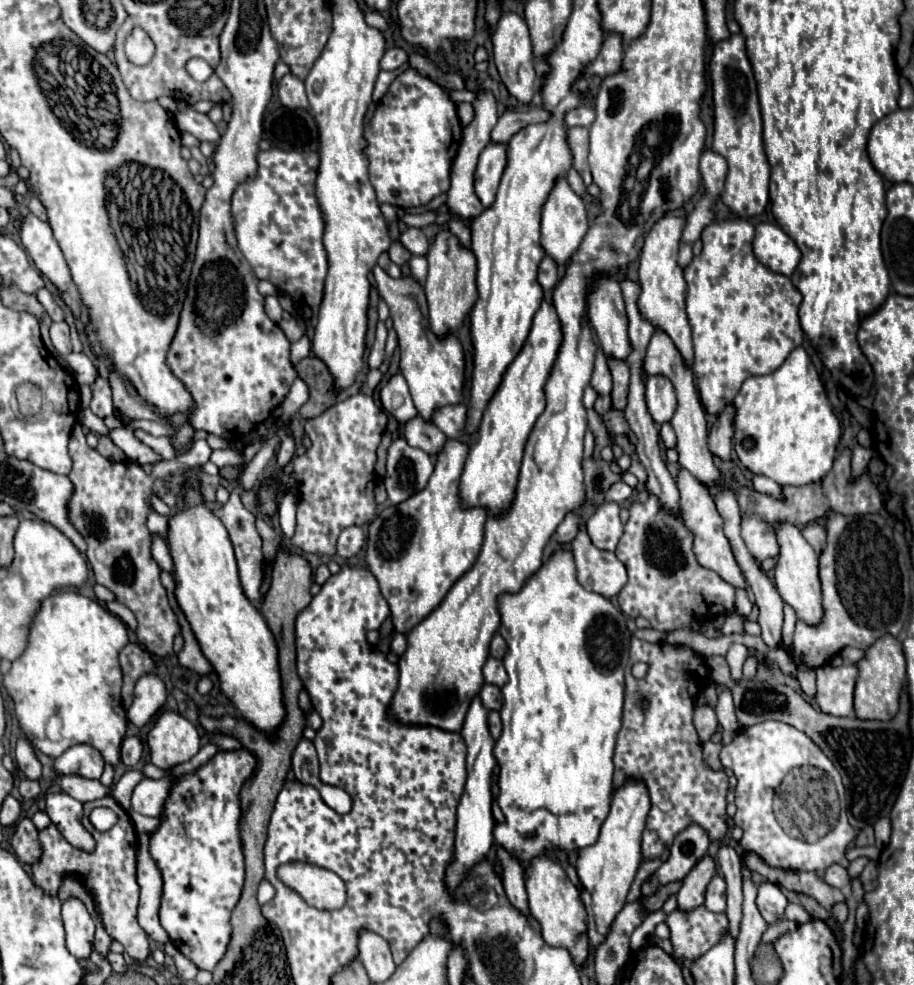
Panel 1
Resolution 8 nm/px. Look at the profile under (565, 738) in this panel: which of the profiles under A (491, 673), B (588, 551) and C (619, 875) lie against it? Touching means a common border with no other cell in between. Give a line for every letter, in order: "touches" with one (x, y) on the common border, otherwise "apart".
A: touches (505, 671)
B: touches (579, 581)
C: touches (601, 824)

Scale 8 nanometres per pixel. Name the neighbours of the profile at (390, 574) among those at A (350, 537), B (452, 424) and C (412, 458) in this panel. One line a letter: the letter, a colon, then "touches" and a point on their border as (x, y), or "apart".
A: touches (365, 539)
B: touches (459, 439)
C: touches (420, 489)

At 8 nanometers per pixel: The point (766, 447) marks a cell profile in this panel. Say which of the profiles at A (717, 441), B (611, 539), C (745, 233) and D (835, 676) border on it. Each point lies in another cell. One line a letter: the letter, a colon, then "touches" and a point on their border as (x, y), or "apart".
A: touches (733, 424)
B: apart
C: touches (766, 373)
D: apart

